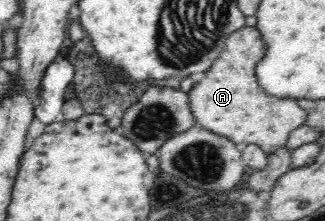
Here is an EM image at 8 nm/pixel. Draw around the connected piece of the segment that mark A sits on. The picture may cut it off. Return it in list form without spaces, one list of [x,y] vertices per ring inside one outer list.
[[[243,27],[231,33],[225,40],[225,49],[217,57],[217,63],[213,63],[209,73],[205,73],[205,79],[189,91],[189,103],[191,103],[191,112],[195,115],[194,119],[199,121],[199,126],[203,129],[223,135],[235,141],[240,147],[249,144],[258,145],[266,154],[270,154],[285,146],[289,133],[305,124],[307,112],[293,99],[275,99],[263,93],[255,77],[255,65],[263,55],[265,55],[265,45],[261,45],[261,36],[255,27]]]

